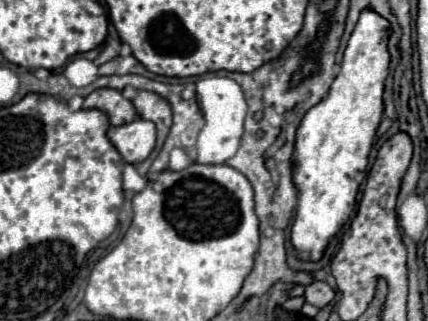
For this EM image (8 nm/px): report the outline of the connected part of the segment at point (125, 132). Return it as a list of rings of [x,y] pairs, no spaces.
[[[136,119],[120,127],[110,127],[108,139],[118,149],[118,153],[124,157],[126,163],[136,165],[152,153],[156,145],[156,129],[154,125],[150,125],[150,121]]]

